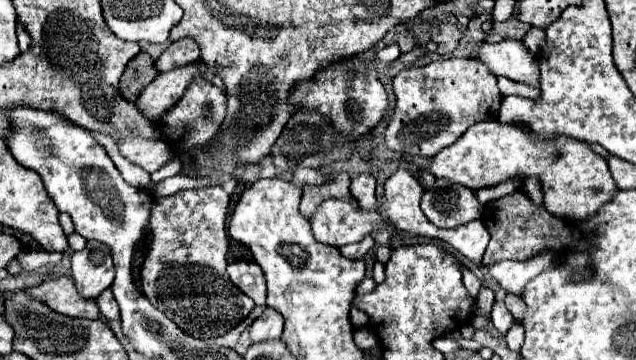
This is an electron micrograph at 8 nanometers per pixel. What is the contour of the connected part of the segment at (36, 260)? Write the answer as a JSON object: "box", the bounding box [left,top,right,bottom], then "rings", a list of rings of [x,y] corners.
{"box":[18,248,62,272],"rings":[[[24,248],[20,254],[18,254],[18,260],[22,260],[22,272],[34,272],[38,268],[44,268],[44,266],[54,266],[62,260],[62,254],[48,254],[48,252],[38,252],[38,250],[32,250],[32,248]]]}

